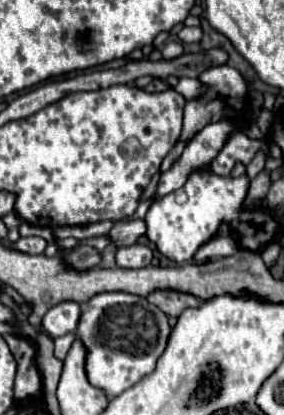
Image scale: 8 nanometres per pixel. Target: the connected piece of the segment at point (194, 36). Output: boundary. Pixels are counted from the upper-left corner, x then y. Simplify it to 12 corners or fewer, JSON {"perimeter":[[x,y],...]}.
{"perimeter":[[185,26],[177,36],[181,42],[199,42],[201,28]]}

